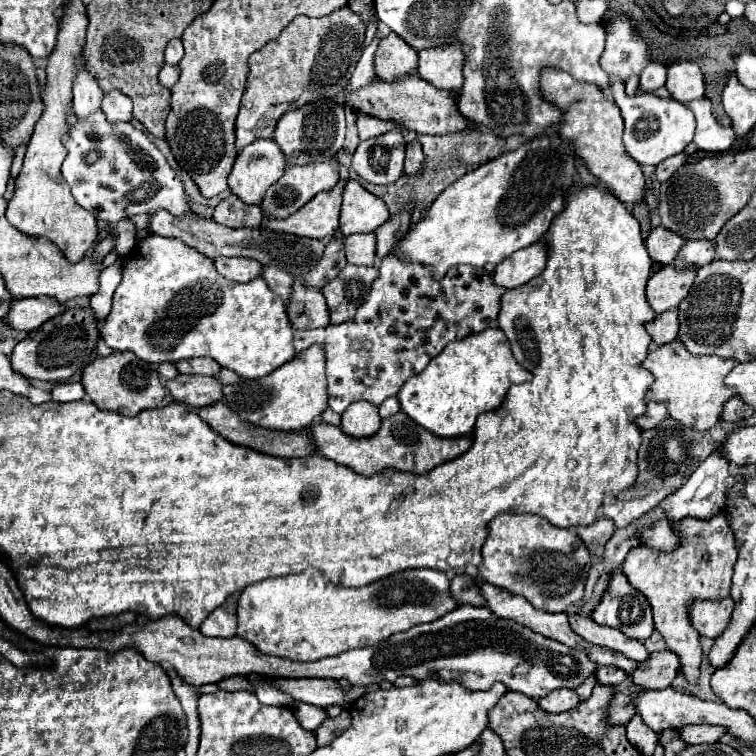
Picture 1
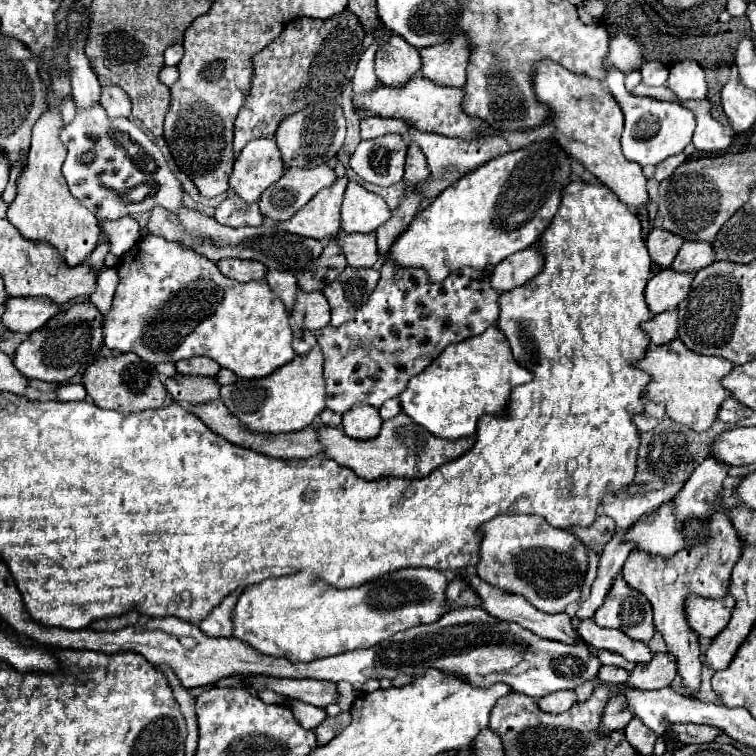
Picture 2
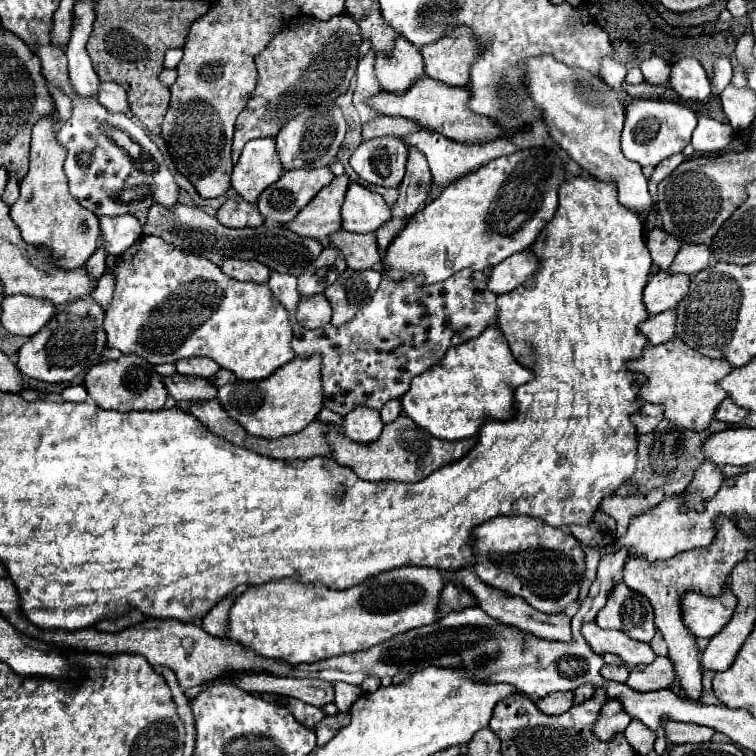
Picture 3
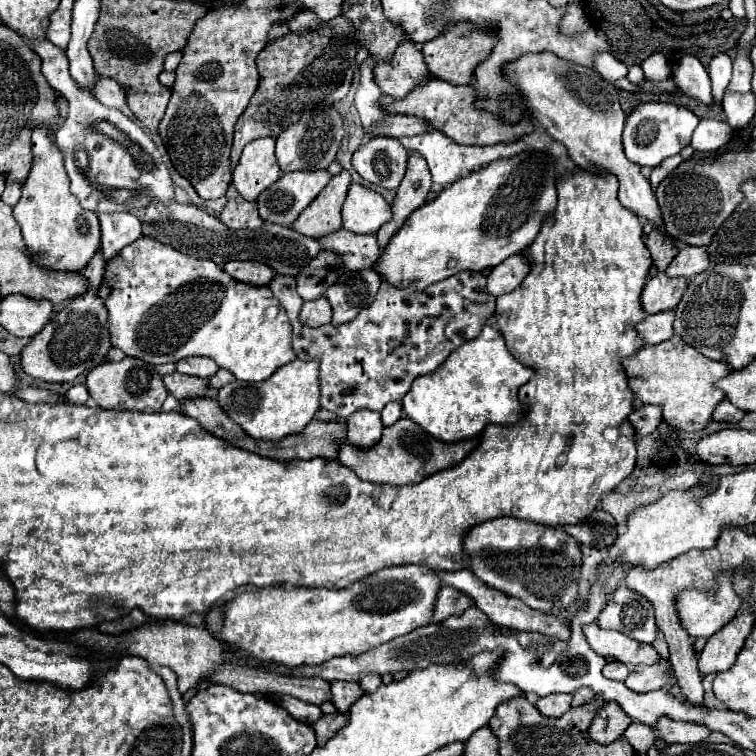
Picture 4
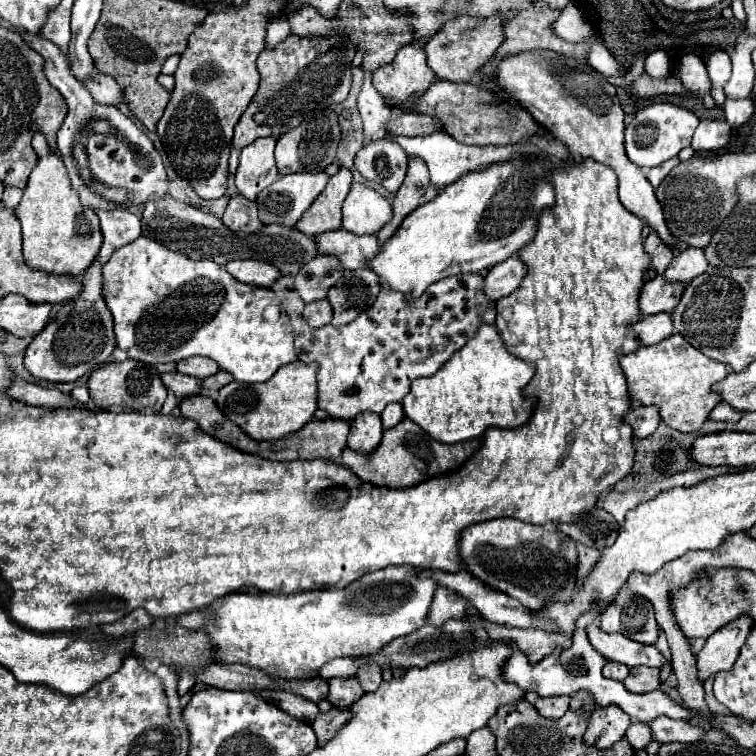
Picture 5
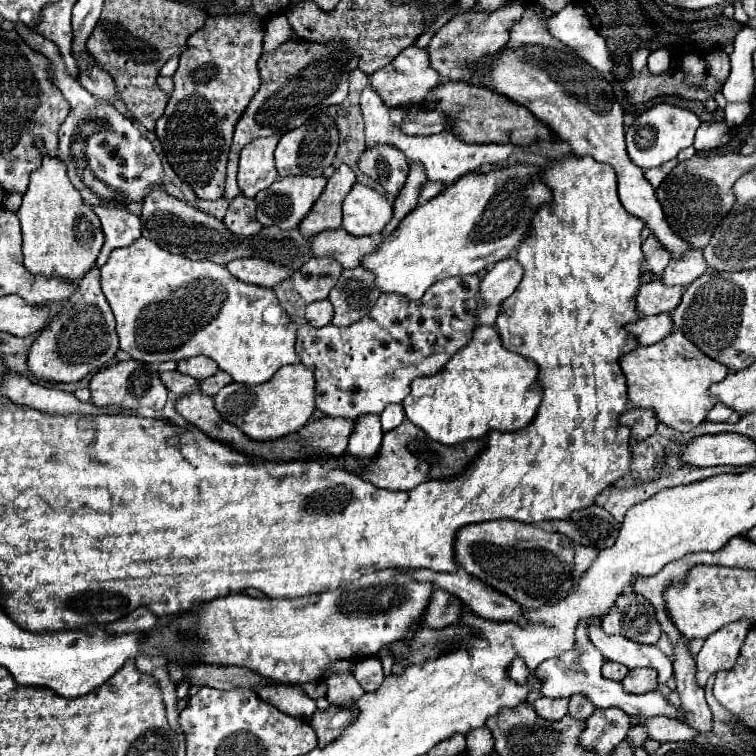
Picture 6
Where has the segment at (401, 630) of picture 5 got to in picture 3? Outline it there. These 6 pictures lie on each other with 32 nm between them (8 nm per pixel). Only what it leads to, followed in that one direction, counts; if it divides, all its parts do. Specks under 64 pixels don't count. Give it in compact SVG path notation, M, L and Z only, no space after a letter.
M404 566L390 572L382 572L378 578L366 580L364 584L352 586L348 590L332 590L324 584L312 584L304 578L288 578L288 580L272 580L260 586L250 586L244 594L240 594L230 610L230 630L228 638L238 640L244 646L250 646L254 652L268 658L282 658L290 664L316 662L328 656L340 656L346 652L368 650L384 640L436 622L440 612L440 596L444 590L444 576L434 568L422 566Z

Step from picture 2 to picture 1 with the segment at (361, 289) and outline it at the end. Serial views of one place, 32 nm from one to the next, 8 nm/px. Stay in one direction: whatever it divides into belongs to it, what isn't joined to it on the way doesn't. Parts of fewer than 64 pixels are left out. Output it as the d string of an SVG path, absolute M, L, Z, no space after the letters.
M344 266L344 278L338 276L322 288L330 310L330 324L352 320L356 308L366 300L372 280L378 276L376 266Z

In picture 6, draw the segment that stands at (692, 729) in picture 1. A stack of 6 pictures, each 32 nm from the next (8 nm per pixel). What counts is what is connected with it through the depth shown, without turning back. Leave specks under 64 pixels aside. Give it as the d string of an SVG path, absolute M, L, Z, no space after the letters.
M668 716L634 718L634 722L644 724L648 728L648 736L656 742L692 742L696 736L700 736L700 732L690 724Z

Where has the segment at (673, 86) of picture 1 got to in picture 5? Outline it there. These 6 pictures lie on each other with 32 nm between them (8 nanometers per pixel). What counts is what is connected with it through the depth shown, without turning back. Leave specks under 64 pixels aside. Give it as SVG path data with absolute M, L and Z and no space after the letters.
M686 54L681 59L678 66L678 78L680 78L682 86L692 96L698 96L706 104L706 108L714 108L716 106L714 98L710 96L710 78L708 78L706 66L704 66L704 62L698 56Z

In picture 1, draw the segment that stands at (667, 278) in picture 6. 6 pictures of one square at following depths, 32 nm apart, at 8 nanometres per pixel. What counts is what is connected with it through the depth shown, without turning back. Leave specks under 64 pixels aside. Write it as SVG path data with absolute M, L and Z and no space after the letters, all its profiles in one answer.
M690 240L684 244L684 248L678 252L674 264L676 266L704 266L714 260L716 242L714 240Z

